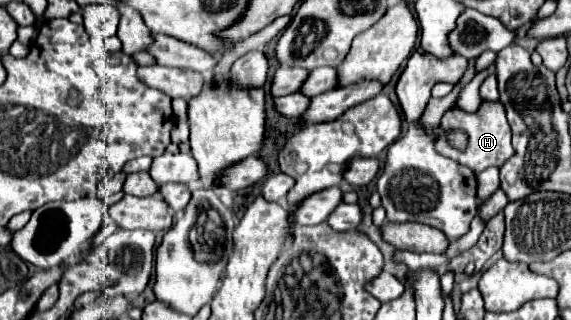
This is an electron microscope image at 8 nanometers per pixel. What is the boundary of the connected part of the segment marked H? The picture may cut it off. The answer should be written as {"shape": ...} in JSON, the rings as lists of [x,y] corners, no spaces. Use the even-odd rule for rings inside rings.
{"shape":[[[483,102],[479,106],[477,112],[473,114],[467,114],[467,112],[461,112],[457,108],[453,110],[447,110],[441,118],[441,126],[443,134],[439,134],[437,142],[435,142],[435,150],[467,168],[471,168],[475,174],[489,168],[489,166],[501,166],[511,154],[513,154],[513,146],[511,146],[511,128],[507,124],[507,118],[505,118],[505,108],[501,106],[501,102]],[[455,130],[463,130],[467,134],[467,146],[463,150],[459,148],[453,148],[447,140],[447,134],[449,132],[455,132]]]}

